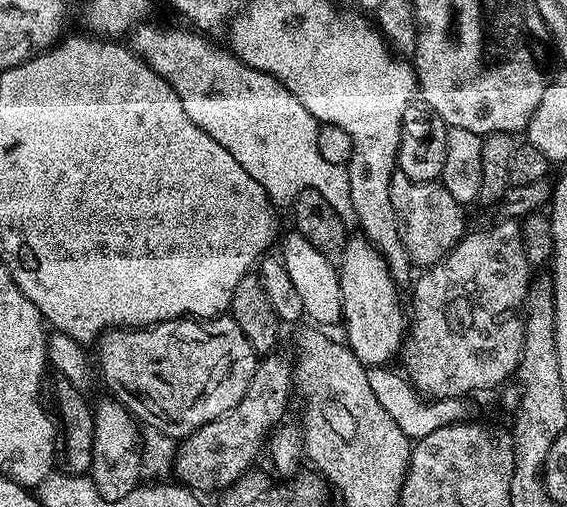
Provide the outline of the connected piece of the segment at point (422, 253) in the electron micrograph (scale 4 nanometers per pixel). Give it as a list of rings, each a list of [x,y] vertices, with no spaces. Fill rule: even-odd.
[[[396,170],[391,173],[391,201],[393,214],[397,214],[397,234],[401,234],[401,242],[405,246],[412,265],[430,266],[439,263],[456,248],[468,231],[469,225],[463,217],[464,205],[459,204],[457,198],[453,198],[453,194],[449,194],[449,190],[443,188],[442,183],[422,184],[416,180],[410,180],[403,172]]]

